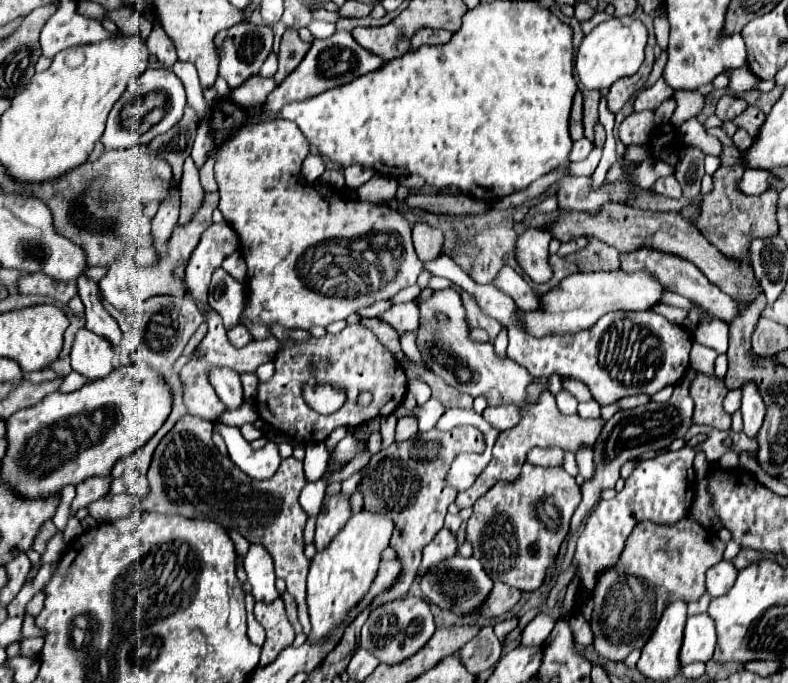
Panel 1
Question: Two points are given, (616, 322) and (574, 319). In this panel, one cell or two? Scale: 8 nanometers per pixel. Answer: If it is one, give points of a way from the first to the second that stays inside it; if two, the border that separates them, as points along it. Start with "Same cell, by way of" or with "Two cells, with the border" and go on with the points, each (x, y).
Two cells, with the border (518, 310), (525, 329), (531, 335), (536, 335), (537, 337), (587, 330), (592, 328), (602, 316), (613, 311), (652, 311)

